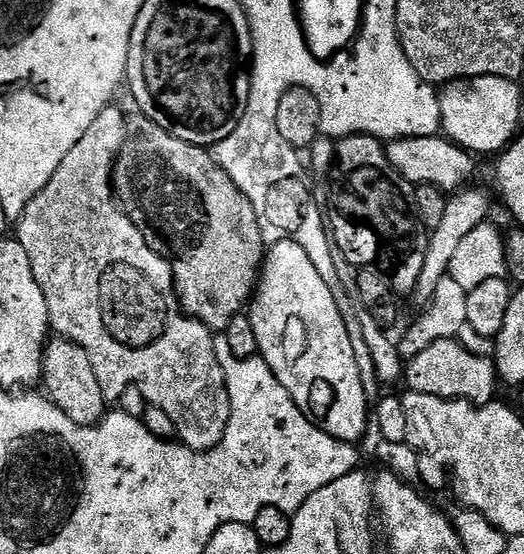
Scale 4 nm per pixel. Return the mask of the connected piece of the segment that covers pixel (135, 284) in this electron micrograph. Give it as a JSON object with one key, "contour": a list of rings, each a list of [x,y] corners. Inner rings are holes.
{"contour":[[[117,104],[107,105],[100,115],[88,127],[84,134],[84,139],[64,155],[64,163],[46,180],[46,186],[39,191],[30,202],[24,207],[22,216],[16,222],[16,240],[24,247],[24,255],[28,255],[28,263],[32,263],[32,275],[36,275],[36,283],[40,283],[40,291],[44,291],[44,303],[48,303],[48,319],[50,320],[51,330],[59,337],[65,337],[66,340],[76,343],[88,355],[88,360],[92,363],[92,371],[96,371],[96,383],[100,387],[103,397],[107,402],[117,402],[118,398],[124,395],[125,388],[130,384],[136,384],[143,392],[147,405],[160,407],[168,419],[172,419],[174,432],[177,440],[189,449],[194,449],[198,453],[206,453],[212,447],[224,439],[224,431],[228,427],[230,418],[230,396],[226,386],[226,376],[224,367],[218,358],[218,352],[214,346],[215,334],[204,323],[200,323],[195,317],[187,317],[182,312],[181,305],[178,304],[178,296],[174,290],[174,272],[170,266],[169,260],[156,252],[144,239],[144,235],[132,223],[132,219],[127,215],[125,209],[116,200],[114,192],[114,162],[122,153],[123,147],[128,140],[128,117],[117,109]]]}

